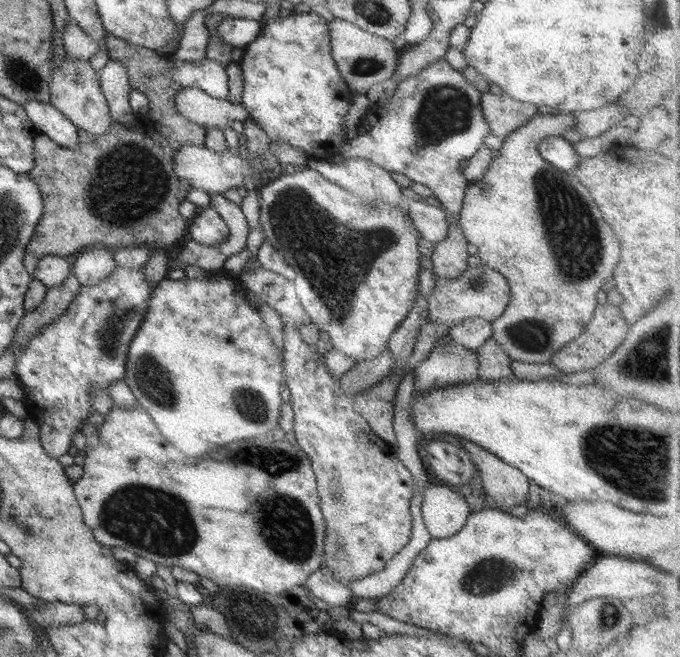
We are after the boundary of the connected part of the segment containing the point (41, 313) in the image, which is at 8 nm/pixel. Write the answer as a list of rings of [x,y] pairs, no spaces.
[[[70,271],[64,284],[47,289],[42,304],[22,317],[11,342],[12,347],[22,346],[27,342],[27,338],[31,338],[31,335],[35,334],[36,330],[41,330],[43,326],[54,322],[60,314],[64,314],[70,303],[80,294],[81,288],[78,279]]]

